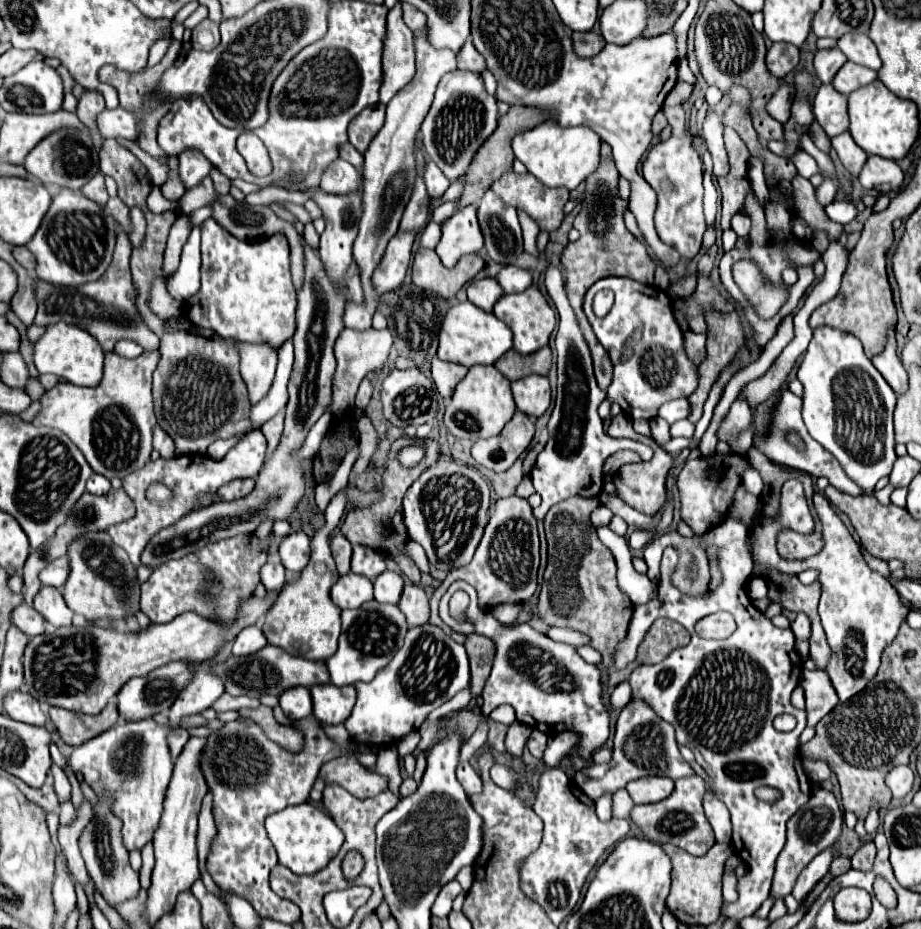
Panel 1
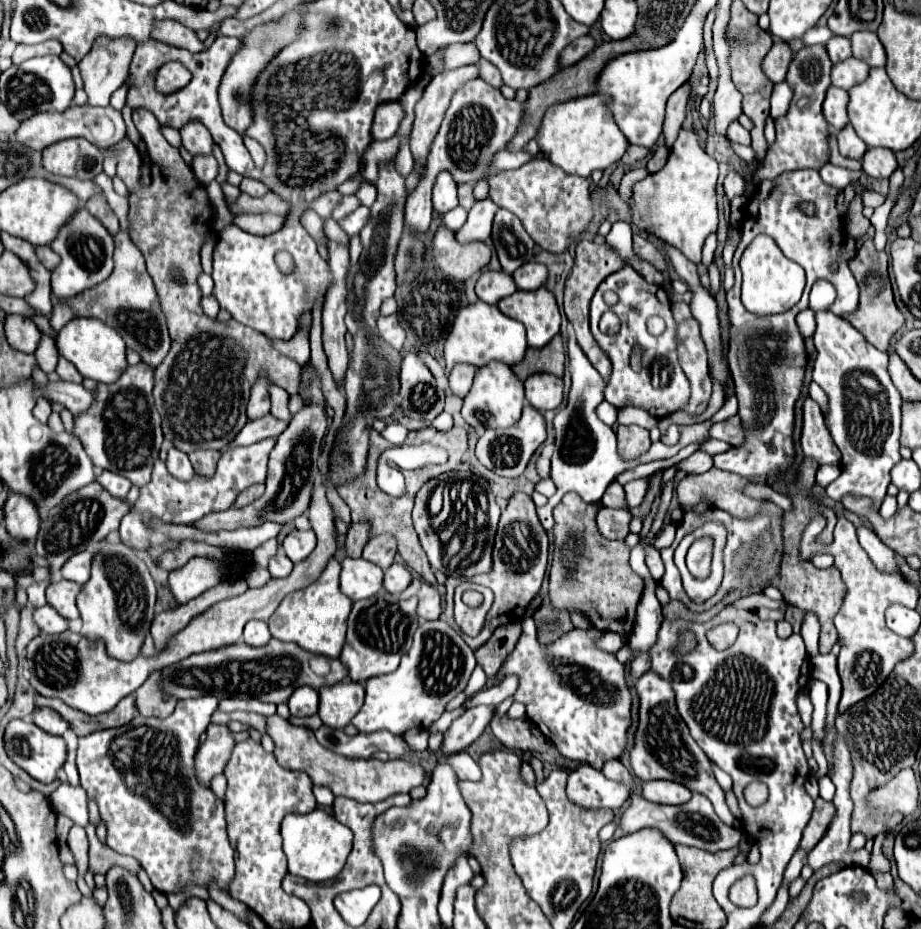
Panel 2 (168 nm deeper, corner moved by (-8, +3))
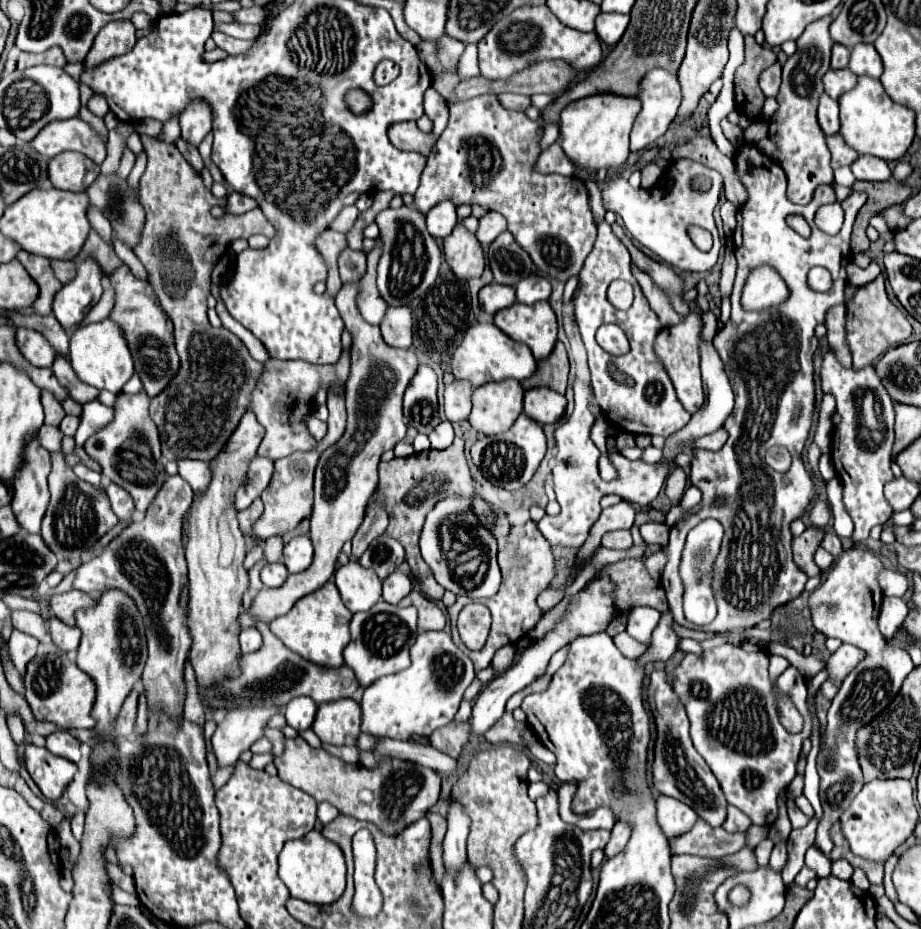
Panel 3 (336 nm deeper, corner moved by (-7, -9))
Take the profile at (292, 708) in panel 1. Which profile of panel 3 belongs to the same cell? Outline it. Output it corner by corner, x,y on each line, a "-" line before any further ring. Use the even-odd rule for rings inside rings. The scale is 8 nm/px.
308,697
292,699
292,701
286,705
286,721
288,721
288,725
294,727
296,731
308,729
308,727
312,727
312,723
314,723
316,709
318,709
318,705
316,705
312,699
308,699

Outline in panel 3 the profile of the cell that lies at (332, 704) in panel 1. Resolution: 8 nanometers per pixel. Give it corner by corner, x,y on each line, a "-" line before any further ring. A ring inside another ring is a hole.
354,699
322,703
312,729
322,743
354,745
360,733
360,705

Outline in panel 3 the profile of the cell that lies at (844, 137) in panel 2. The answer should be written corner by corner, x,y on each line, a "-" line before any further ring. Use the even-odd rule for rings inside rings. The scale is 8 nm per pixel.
840,133
828,137
826,141
828,141
828,149
830,149
830,153
832,153
832,167
834,167
834,169
852,165
852,163
858,159
858,153
844,143
844,137
842,137

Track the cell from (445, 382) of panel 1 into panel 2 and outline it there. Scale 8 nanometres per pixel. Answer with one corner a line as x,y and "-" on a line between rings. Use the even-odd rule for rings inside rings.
459,363
457,367
453,367
453,371
449,373
449,387
457,397
465,397
469,393
475,371
477,369
467,363

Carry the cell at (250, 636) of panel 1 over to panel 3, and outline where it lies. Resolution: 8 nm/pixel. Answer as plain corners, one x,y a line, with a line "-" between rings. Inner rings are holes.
258,629
240,631
240,649
242,653
254,653
262,647
262,635

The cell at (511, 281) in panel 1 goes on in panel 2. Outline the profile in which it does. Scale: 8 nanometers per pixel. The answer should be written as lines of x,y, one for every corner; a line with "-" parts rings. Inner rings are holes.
525,263
525,267
519,267
513,273
513,279
517,283
517,289
523,291
535,291
545,285
547,281
547,267
541,263

